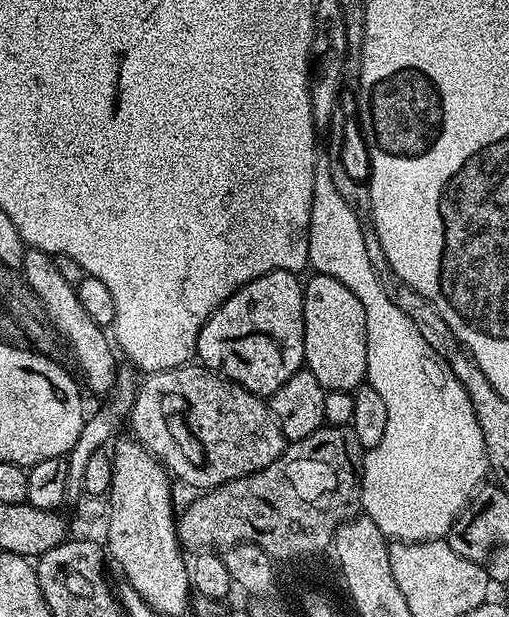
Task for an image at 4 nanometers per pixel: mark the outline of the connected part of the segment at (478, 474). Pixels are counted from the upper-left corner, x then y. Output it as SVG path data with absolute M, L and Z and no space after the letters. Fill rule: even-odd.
M348 259L348 267L352 267L352 271L344 271L344 284L358 301L362 301L362 309L366 309L366 383L378 389L382 402L386 404L386 433L378 445L367 448L362 459L360 507L389 540L401 543L443 540L451 531L457 515L485 482L484 474L489 474L482 425L470 405L466 389L458 377L454 377L447 359L426 345L414 321L410 321L390 297L386 297L386 289L380 284L381 272L374 269L374 259Z

